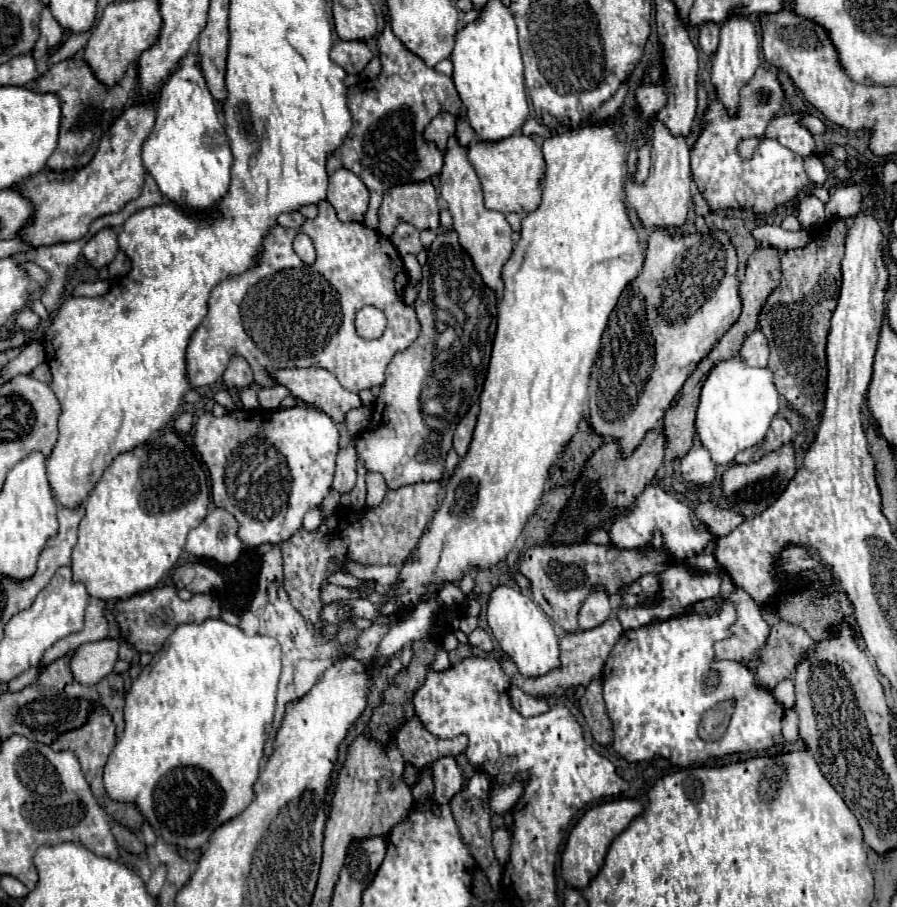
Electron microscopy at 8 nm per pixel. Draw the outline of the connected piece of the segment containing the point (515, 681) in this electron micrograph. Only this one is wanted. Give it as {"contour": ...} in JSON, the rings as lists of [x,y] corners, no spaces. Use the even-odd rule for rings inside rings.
{"contour":[[[610,617],[608,621],[604,621],[602,625],[594,627],[594,629],[588,629],[588,631],[578,631],[578,633],[570,633],[570,635],[564,635],[560,639],[560,669],[552,671],[550,675],[544,675],[540,679],[528,679],[528,677],[522,677],[516,669],[516,665],[512,661],[502,661],[502,671],[510,677],[510,683],[514,687],[520,687],[526,695],[532,695],[532,697],[540,697],[540,699],[550,699],[550,697],[560,697],[566,693],[568,687],[578,687],[578,685],[584,685],[588,687],[590,681],[594,681],[598,675],[602,675],[602,667],[608,659],[608,653],[612,651],[616,639],[622,635],[622,625],[618,619]]]}

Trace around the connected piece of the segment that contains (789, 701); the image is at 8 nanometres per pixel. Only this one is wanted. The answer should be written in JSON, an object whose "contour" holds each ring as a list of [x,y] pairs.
{"contour":[[[790,679],[778,683],[778,685],[772,689],[772,693],[776,695],[776,699],[780,699],[780,703],[784,703],[784,707],[788,707],[788,709],[794,707],[794,685],[792,685]]]}

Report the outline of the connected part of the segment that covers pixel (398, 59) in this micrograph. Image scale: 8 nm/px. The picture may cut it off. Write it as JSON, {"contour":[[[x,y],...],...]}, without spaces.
{"contour":[[[390,19],[386,21],[384,31],[378,37],[378,57],[382,61],[382,73],[374,81],[364,81],[364,83],[358,83],[348,89],[348,109],[352,115],[352,129],[348,131],[344,143],[334,153],[328,155],[328,163],[326,163],[328,173],[344,167],[344,169],[352,171],[354,175],[358,175],[362,179],[362,183],[368,187],[370,207],[364,215],[364,225],[372,227],[372,229],[378,227],[378,207],[382,203],[382,195],[386,189],[390,189],[398,183],[426,181],[432,175],[438,175],[442,171],[444,159],[442,159],[440,151],[436,151],[434,145],[428,147],[428,143],[424,143],[424,137],[422,137],[422,131],[430,123],[430,119],[434,119],[440,111],[460,111],[460,115],[466,117],[466,107],[462,105],[452,79],[426,67],[422,59],[412,55],[394,37],[394,33],[390,29]]]}

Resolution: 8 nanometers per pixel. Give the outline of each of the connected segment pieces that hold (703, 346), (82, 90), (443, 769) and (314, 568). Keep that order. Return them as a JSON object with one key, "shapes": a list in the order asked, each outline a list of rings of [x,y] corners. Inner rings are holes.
{"shapes":[[[[666,229],[650,235],[644,269],[610,313],[610,345],[600,347],[590,375],[592,429],[616,439],[622,455],[630,455],[650,429],[662,425],[684,381],[738,321],[742,299],[736,269],[736,249],[724,229],[710,231],[708,239],[702,233],[674,237]]],[[[66,59],[56,65],[52,65],[44,75],[40,75],[34,81],[36,93],[54,93],[60,99],[62,107],[62,125],[60,125],[60,143],[56,151],[52,153],[52,159],[48,159],[48,169],[52,171],[74,171],[84,165],[88,165],[98,149],[100,137],[104,131],[112,127],[112,123],[122,115],[126,109],[126,103],[134,99],[136,89],[136,63],[132,63],[126,71],[126,75],[116,83],[114,87],[104,87],[90,71],[86,71],[86,61],[78,59]]],[[[446,757],[446,759],[438,759],[432,763],[432,777],[434,777],[434,801],[438,805],[442,803],[450,803],[450,799],[462,789],[464,777],[462,771],[456,765],[454,757]]],[[[414,483],[414,485],[406,485],[400,489],[388,489],[384,501],[376,507],[364,507],[362,511],[356,511],[352,515],[352,519],[356,519],[356,523],[344,523],[344,511],[336,511],[328,517],[324,517],[322,525],[316,531],[306,531],[300,529],[296,531],[288,541],[284,541],[280,545],[282,549],[282,559],[284,559],[284,589],[294,605],[294,609],[312,625],[318,625],[322,619],[322,609],[324,603],[320,599],[320,591],[322,587],[328,583],[328,575],[342,571],[348,573],[344,569],[344,563],[348,561],[356,561],[360,565],[404,565],[416,551],[420,537],[424,535],[426,527],[428,527],[428,519],[430,515],[434,515],[438,511],[440,505],[440,493],[442,493],[442,483]]]]}

